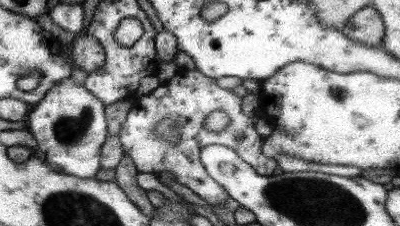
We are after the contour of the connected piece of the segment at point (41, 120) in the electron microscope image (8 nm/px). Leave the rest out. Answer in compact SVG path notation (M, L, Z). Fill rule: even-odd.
M64 77L54 83L44 93L44 96L30 107L25 118L26 129L33 136L36 142L38 154L44 154L44 162L50 166L58 166L62 173L68 173L80 178L94 179L99 168L99 154L107 138L105 123L105 104L102 104L88 89L82 84L75 83L71 77Z

